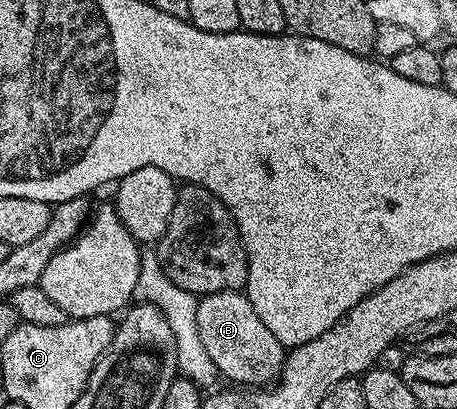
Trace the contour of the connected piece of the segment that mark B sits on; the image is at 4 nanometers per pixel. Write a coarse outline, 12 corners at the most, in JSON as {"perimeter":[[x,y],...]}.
{"perimeter":[[242,291],[197,306],[197,329],[220,377],[279,379],[284,346]]}

